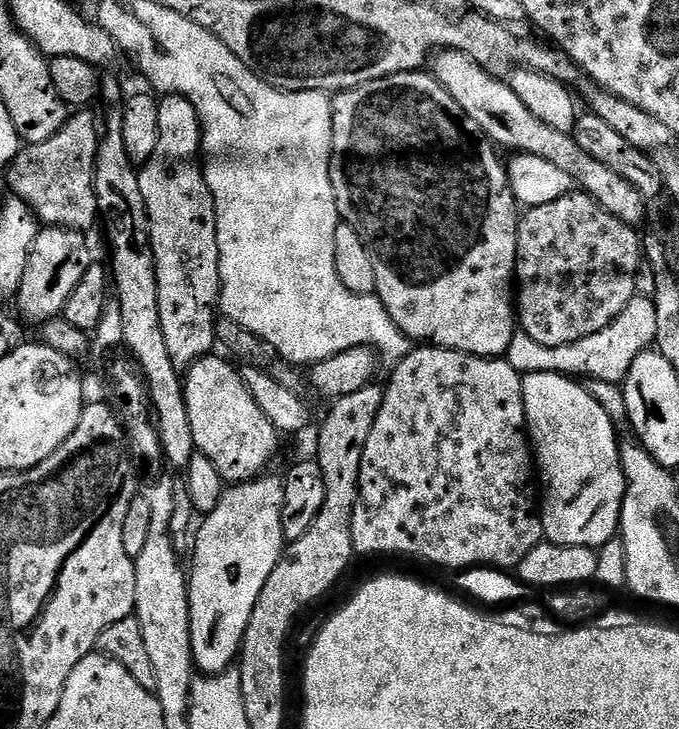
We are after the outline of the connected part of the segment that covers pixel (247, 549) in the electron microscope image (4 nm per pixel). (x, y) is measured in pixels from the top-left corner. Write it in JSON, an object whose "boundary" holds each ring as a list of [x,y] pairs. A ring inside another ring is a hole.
{"boundary":[[[269,474],[261,475],[259,478],[247,481],[242,484],[238,484],[232,487],[229,487],[227,491],[225,491],[224,497],[218,502],[218,506],[214,506],[214,510],[210,513],[207,513],[203,517],[204,525],[197,527],[194,532],[194,546],[196,542],[196,549],[192,552],[192,568],[190,564],[190,575],[188,576],[188,601],[190,602],[190,642],[192,643],[192,662],[193,665],[203,675],[205,676],[219,676],[220,673],[229,671],[237,663],[238,657],[240,655],[240,646],[244,642],[244,635],[246,634],[246,626],[250,622],[250,614],[254,614],[254,602],[258,602],[258,594],[262,594],[262,586],[266,586],[266,578],[270,578],[270,574],[274,570],[274,566],[278,566],[278,562],[280,561],[280,556],[284,553],[286,547],[286,541],[284,539],[284,531],[282,530],[282,498],[284,497],[284,481],[281,479],[279,475],[277,476],[268,476]]]}

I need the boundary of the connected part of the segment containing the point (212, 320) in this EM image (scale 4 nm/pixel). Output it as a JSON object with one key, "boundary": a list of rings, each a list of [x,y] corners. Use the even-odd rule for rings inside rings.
{"boundary":[[[164,94],[159,101],[158,146],[154,146],[154,154],[150,154],[148,161],[139,169],[140,185],[154,250],[162,334],[174,366],[184,374],[194,361],[213,355],[218,344],[220,255],[216,207],[204,177],[204,131],[198,110],[194,110],[194,106],[181,96]]]}

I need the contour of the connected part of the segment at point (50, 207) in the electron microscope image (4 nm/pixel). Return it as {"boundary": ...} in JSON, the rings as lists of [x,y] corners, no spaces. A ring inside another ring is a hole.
{"boundary":[[[76,110],[54,138],[25,143],[6,172],[11,195],[26,202],[41,225],[87,233],[98,224],[94,170],[101,135],[92,110]]]}

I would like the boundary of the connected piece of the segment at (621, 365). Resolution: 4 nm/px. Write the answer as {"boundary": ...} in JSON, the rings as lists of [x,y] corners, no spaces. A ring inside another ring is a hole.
{"boundary":[[[636,295],[626,306],[626,310],[622,310],[622,314],[618,314],[618,318],[614,318],[614,322],[606,326],[606,330],[598,330],[598,334],[590,334],[590,338],[582,338],[566,346],[541,346],[539,342],[534,342],[534,338],[530,338],[530,334],[518,330],[512,335],[506,359],[521,374],[557,372],[563,376],[583,378],[585,381],[601,380],[604,384],[619,385],[628,377],[630,366],[634,366],[634,358],[655,345],[657,334],[658,321],[654,315],[654,302]]]}

